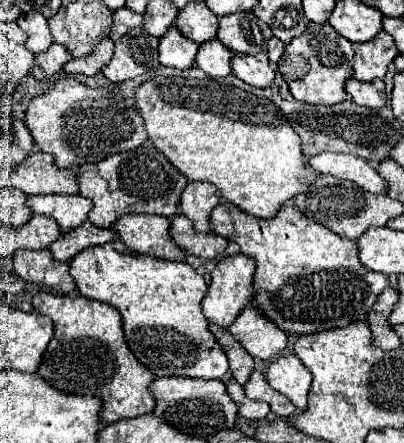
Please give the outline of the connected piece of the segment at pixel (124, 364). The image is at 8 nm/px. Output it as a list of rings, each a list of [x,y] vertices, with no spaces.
[[[39,292],[33,298],[37,312],[55,322],[55,334],[47,346],[39,374],[59,390],[71,394],[91,394],[103,400],[101,422],[113,424],[123,418],[135,418],[153,410],[149,384],[155,376],[135,358],[123,334],[123,318],[117,308],[79,294]]]

